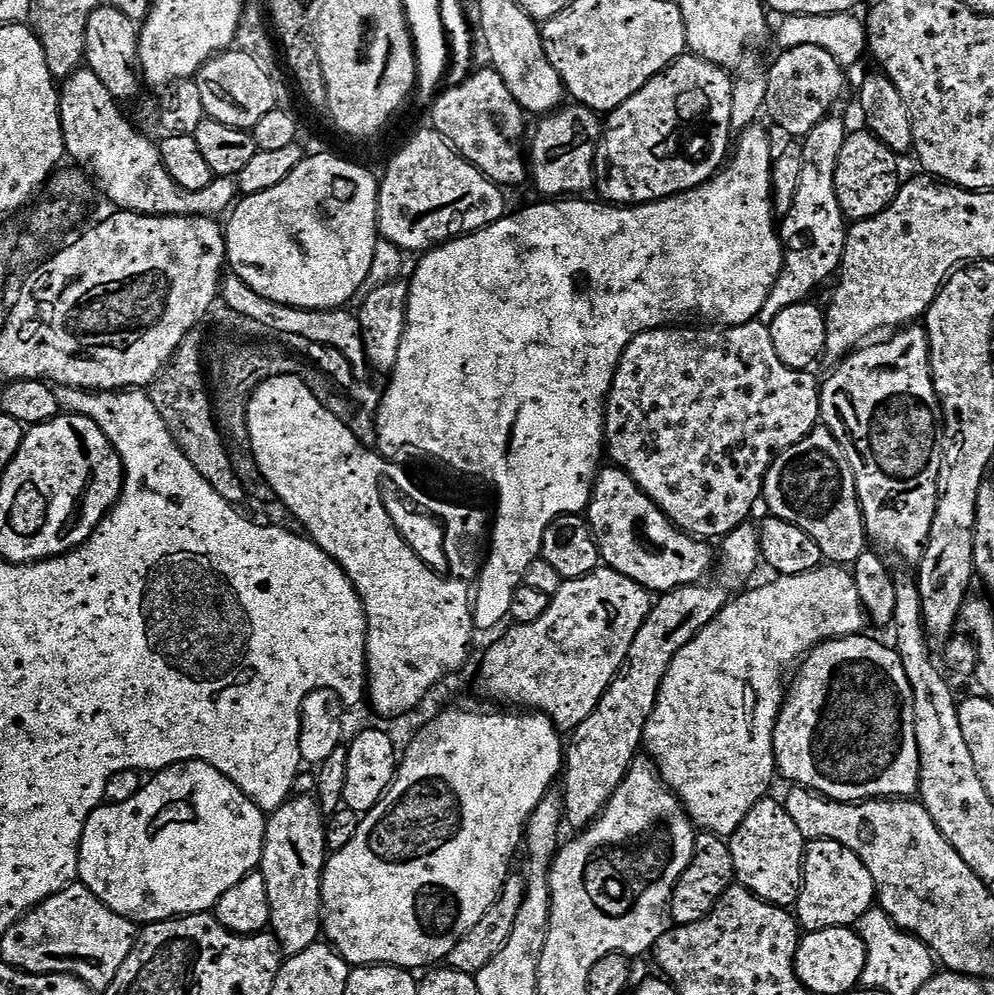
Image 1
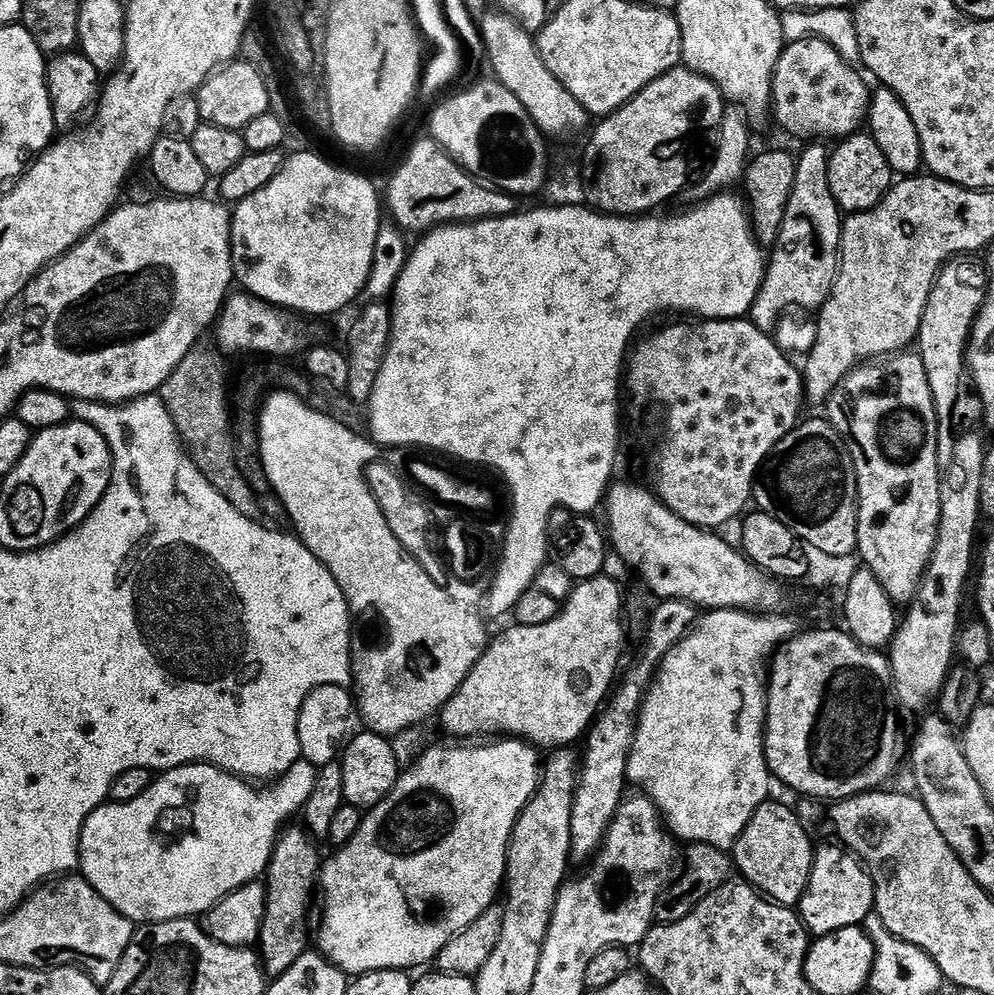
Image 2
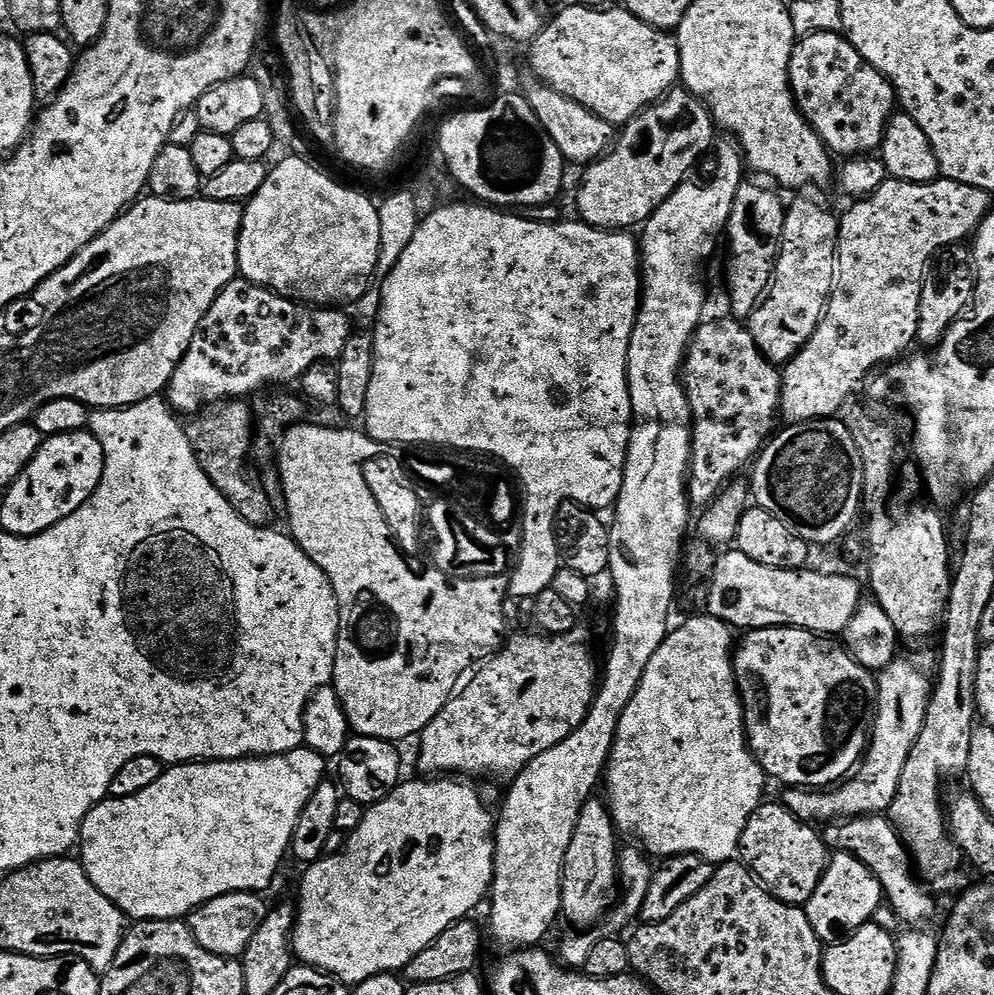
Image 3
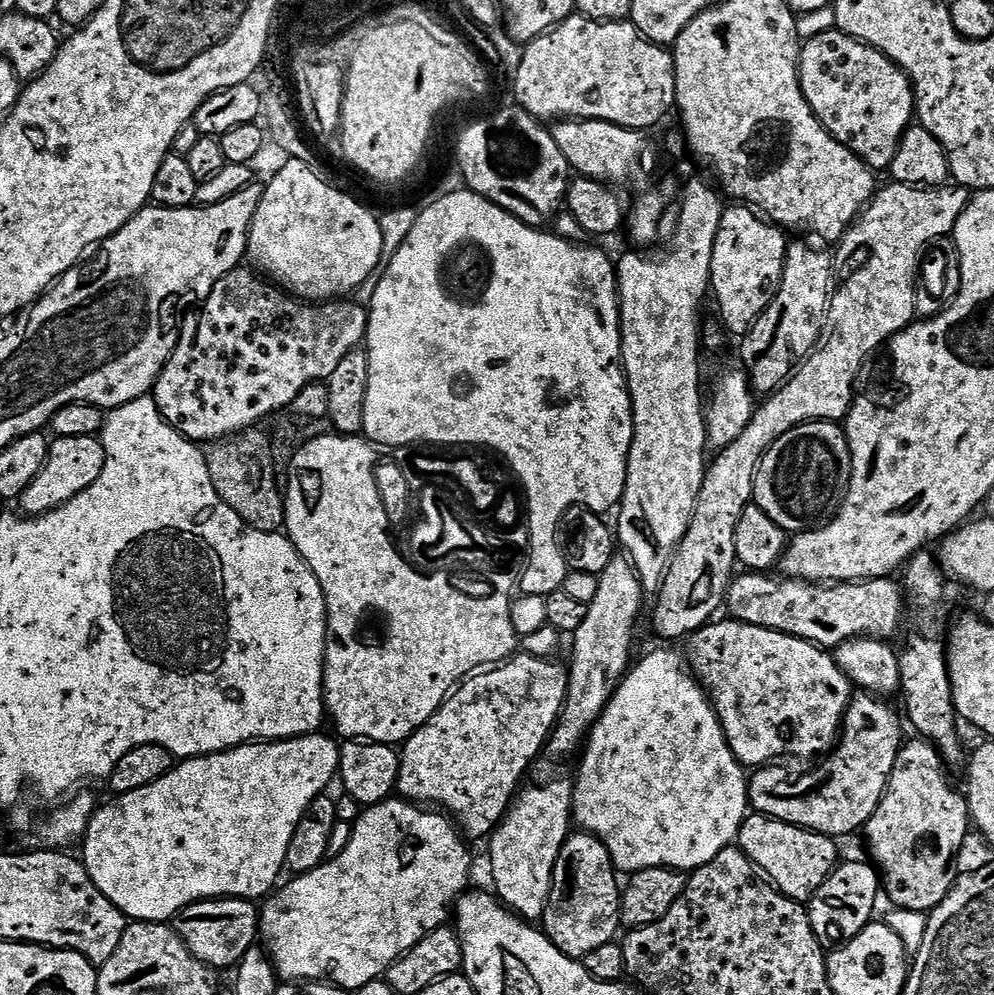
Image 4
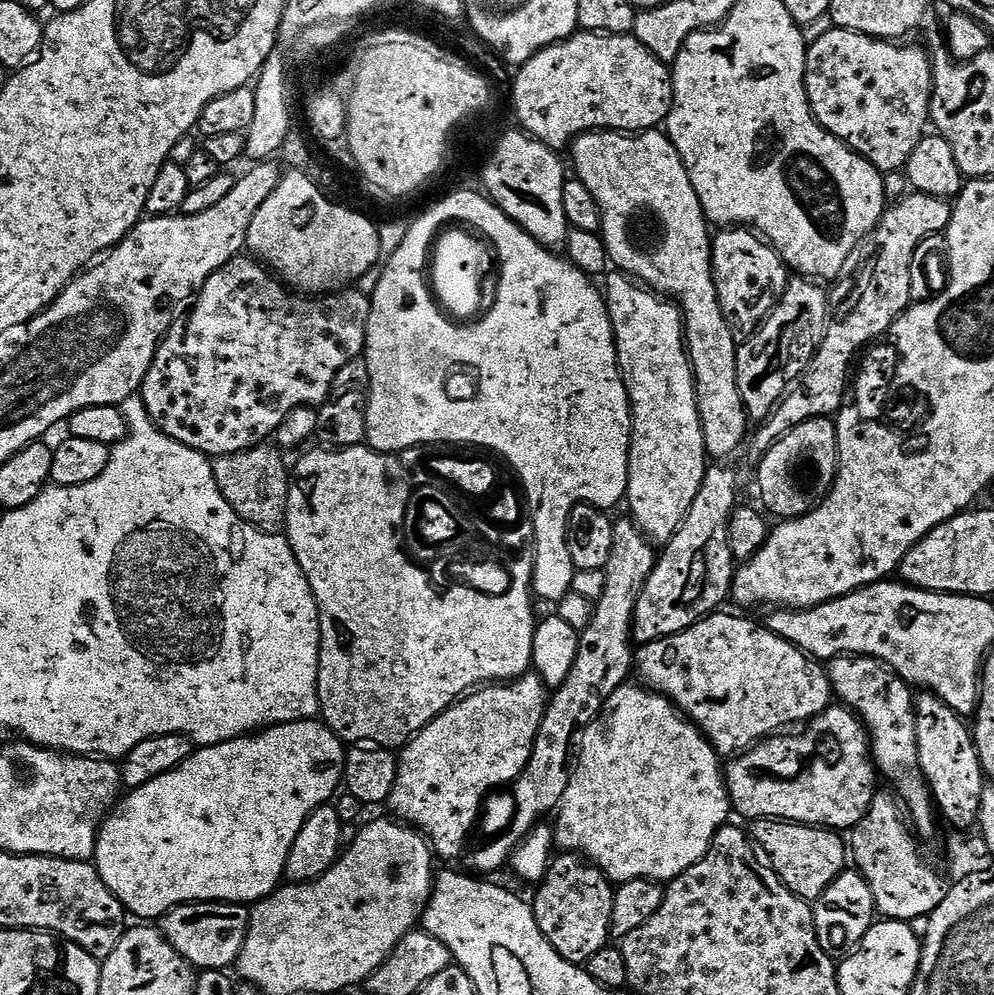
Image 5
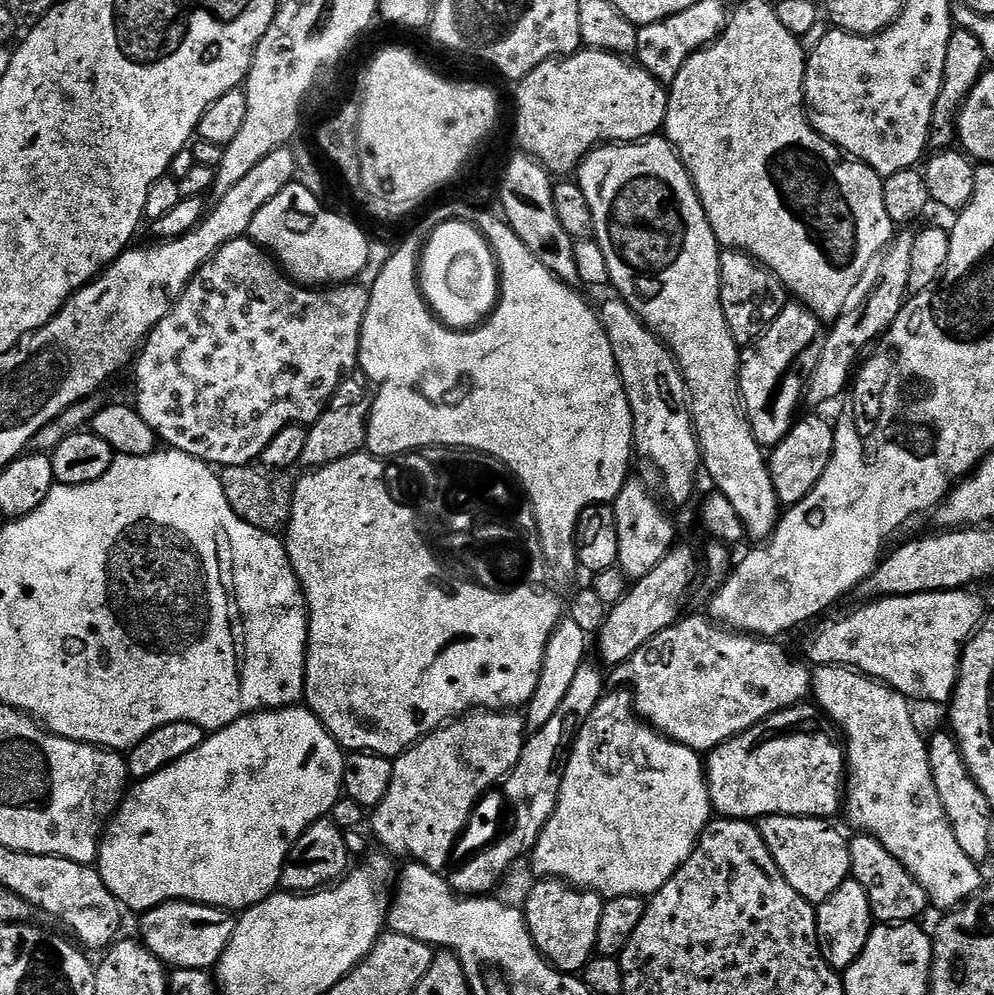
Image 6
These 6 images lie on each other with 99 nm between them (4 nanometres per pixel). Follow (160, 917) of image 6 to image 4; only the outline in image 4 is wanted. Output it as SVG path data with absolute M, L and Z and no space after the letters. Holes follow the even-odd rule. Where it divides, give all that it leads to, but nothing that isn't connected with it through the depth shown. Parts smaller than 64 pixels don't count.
M243 898L199 900L182 909L180 915L175 917L174 927L189 950L203 964L213 970L232 970L257 943L260 935L260 908L253 901Z

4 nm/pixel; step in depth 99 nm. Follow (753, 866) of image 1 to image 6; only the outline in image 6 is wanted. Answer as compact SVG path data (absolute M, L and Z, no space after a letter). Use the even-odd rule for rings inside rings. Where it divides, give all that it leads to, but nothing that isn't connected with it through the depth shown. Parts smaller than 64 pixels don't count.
M762 816L758 821L758 827L782 878L790 882L792 889L802 898L806 898L813 906L818 906L842 886L842 882L850 879L852 867L850 866L849 837L843 836L836 828L831 828L829 821L814 816Z

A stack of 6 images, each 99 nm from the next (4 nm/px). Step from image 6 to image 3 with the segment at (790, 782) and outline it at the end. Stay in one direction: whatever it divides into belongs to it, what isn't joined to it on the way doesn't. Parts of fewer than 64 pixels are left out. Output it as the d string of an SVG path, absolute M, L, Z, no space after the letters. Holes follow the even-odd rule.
M897 658L892 665L879 673L876 686L874 719L870 725L868 751L851 776L831 790L788 790L782 803L798 819L805 822L836 822L851 820L854 816L879 816L898 794L898 782L902 782L902 770L906 770L906 758L922 734L922 722L926 722L926 710L932 700L933 681L912 660Z

